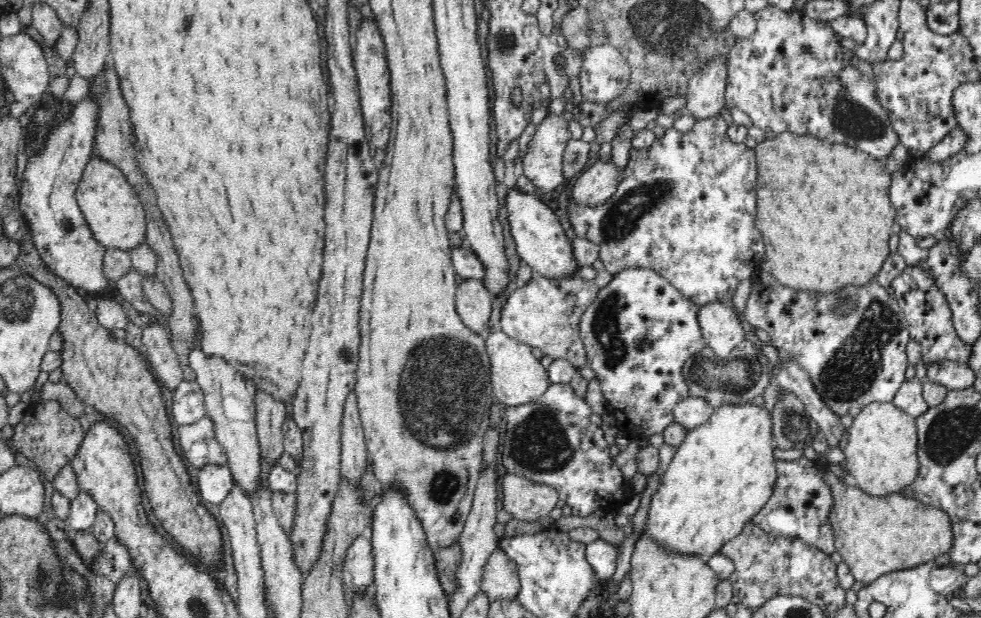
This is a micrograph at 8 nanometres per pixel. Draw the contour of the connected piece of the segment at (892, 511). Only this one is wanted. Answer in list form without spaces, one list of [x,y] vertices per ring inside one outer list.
[[[828,469],[823,474],[823,478],[834,496],[834,505],[830,510],[829,520],[830,527],[834,531],[836,551],[850,568],[855,580],[861,582],[863,586],[870,584],[883,574],[922,566],[922,564],[936,560],[937,557],[950,552],[953,535],[950,518],[946,512],[901,494],[875,498],[870,494],[865,494],[851,481],[843,482],[840,477]]]

